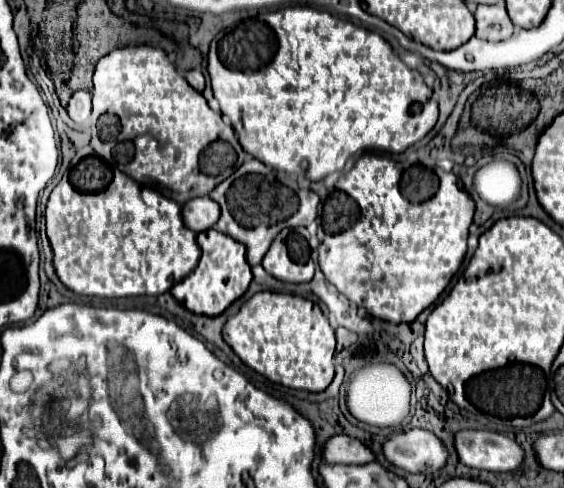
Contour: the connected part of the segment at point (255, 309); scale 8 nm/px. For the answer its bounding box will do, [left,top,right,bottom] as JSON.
[223,292,335,392]

